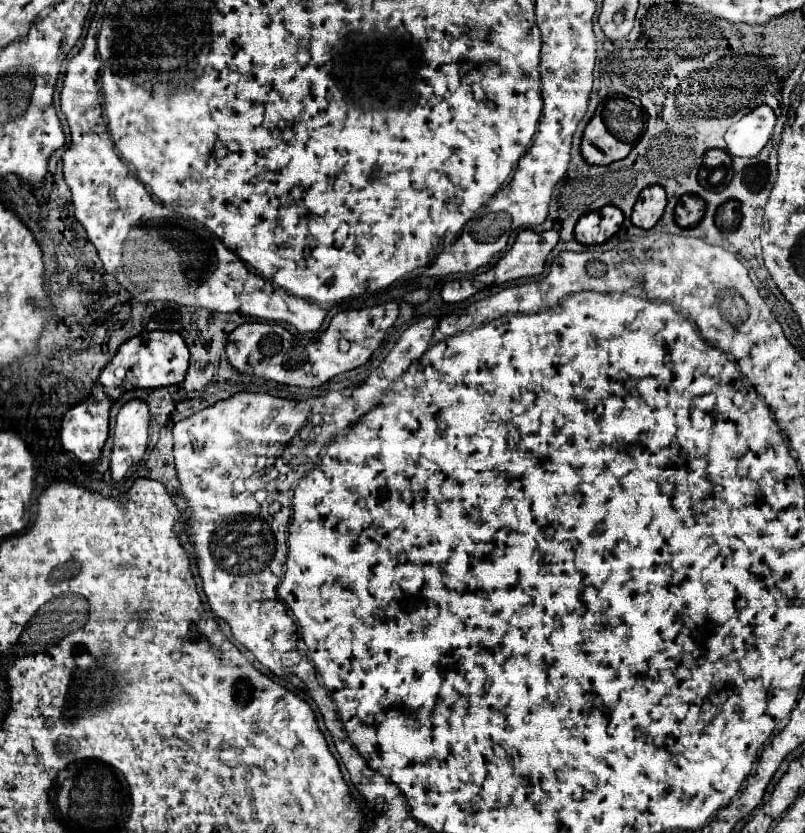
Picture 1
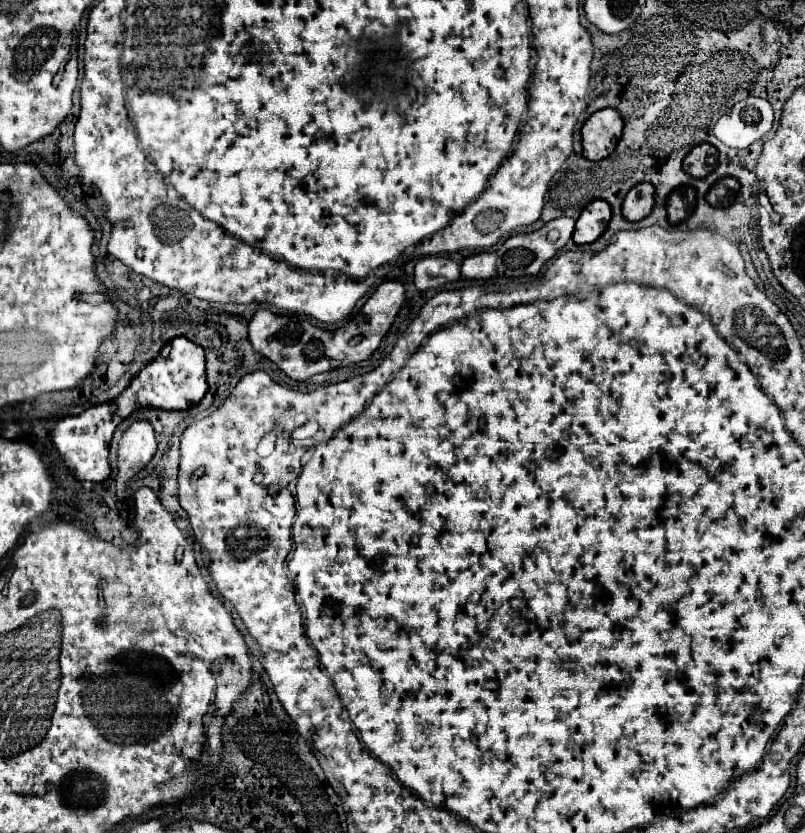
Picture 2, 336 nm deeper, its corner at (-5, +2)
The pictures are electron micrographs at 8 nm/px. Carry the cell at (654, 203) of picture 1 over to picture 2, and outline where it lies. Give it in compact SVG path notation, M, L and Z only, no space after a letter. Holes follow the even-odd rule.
M642 182L628 192L622 204L622 214L630 222L638 222L646 218L652 212L652 208L654 208L654 186L650 182Z

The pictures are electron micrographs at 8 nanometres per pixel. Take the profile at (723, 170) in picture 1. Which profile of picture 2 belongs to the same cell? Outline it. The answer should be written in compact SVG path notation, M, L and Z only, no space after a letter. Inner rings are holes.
M698 144L686 158L684 158L684 170L694 178L706 178L716 166L708 164L708 158L718 160L718 150L712 144Z

